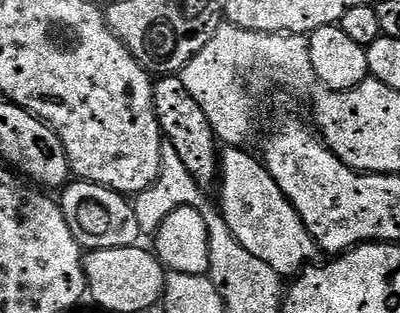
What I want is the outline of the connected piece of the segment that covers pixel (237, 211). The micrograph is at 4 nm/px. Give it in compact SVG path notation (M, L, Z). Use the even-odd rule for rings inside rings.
M226 147L220 155L220 187L221 183L220 214L232 237L276 274L289 276L294 267L294 251L302 251L308 244L306 226L268 173L265 162L258 157L253 159L242 147Z

